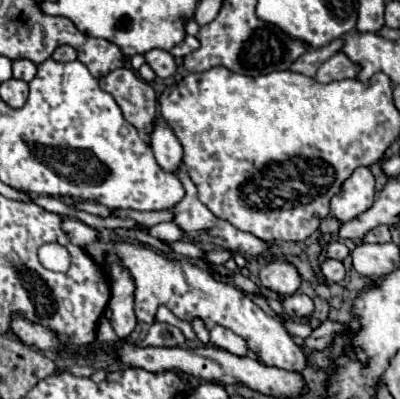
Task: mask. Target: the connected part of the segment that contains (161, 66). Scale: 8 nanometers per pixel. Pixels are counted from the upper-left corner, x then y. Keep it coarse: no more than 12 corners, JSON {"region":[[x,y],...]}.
{"region":[[166,50],[144,54],[158,78],[176,72],[174,58]]}

